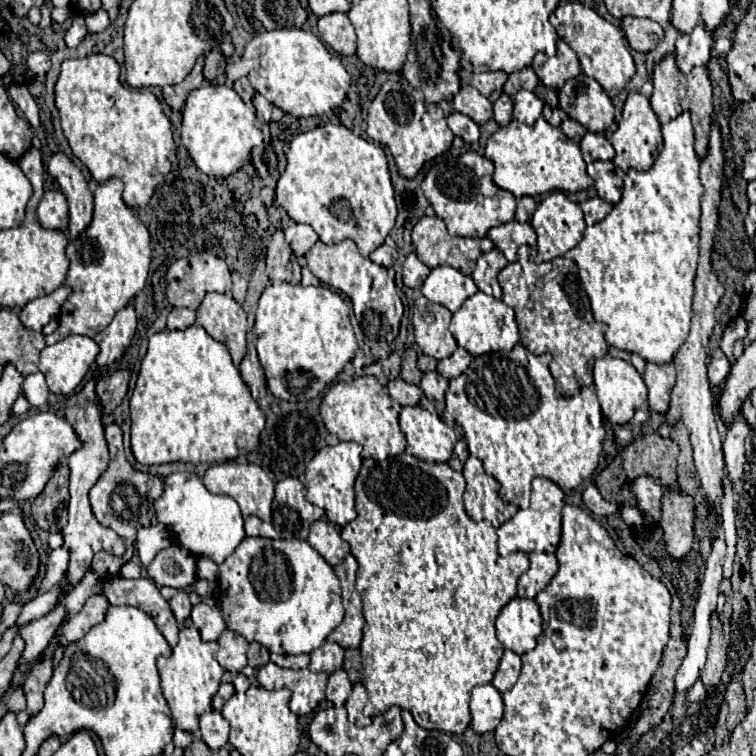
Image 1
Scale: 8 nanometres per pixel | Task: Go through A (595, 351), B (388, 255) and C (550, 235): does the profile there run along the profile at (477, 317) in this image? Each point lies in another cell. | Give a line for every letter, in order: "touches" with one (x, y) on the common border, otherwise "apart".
A: touches (514, 317)
B: apart
C: apart

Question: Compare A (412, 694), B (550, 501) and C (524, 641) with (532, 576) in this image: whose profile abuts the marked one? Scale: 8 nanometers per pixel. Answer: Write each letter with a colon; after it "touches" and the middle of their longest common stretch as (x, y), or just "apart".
A: touches (522, 573)
B: touches (542, 551)
C: touches (525, 597)

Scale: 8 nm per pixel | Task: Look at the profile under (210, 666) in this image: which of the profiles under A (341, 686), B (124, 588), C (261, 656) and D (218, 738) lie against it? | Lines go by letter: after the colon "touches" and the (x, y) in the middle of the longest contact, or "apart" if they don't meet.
A: apart
B: touches (178, 638)
C: apart
D: touches (199, 718)

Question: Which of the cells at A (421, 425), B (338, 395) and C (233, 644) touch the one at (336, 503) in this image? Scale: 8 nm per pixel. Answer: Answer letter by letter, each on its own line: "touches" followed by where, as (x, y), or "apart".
A: apart
B: touches (357, 443)
C: apart

